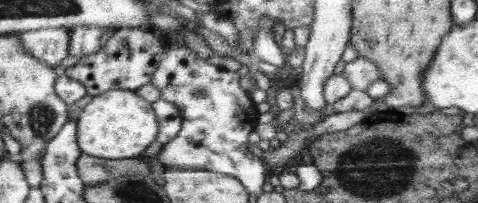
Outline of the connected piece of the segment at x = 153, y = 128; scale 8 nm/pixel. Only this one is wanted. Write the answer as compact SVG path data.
M116 89L97 96L83 109L78 124L84 154L106 159L140 157L161 135L161 120L154 103L135 90Z

